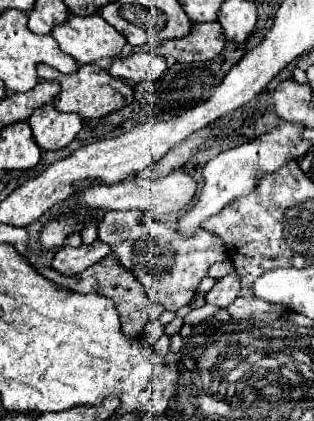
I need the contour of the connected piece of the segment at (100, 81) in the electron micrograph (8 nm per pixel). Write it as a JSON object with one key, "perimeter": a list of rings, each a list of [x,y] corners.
{"perimeter":[[[39,63],[37,65],[37,73],[39,73],[41,79],[57,79],[61,83],[61,91],[55,97],[55,107],[57,109],[59,111],[79,113],[83,119],[105,117],[107,113],[125,107],[133,99],[133,89],[123,79],[113,79],[105,69],[99,69],[97,65],[81,65],[75,73],[59,77],[57,69]]]}

